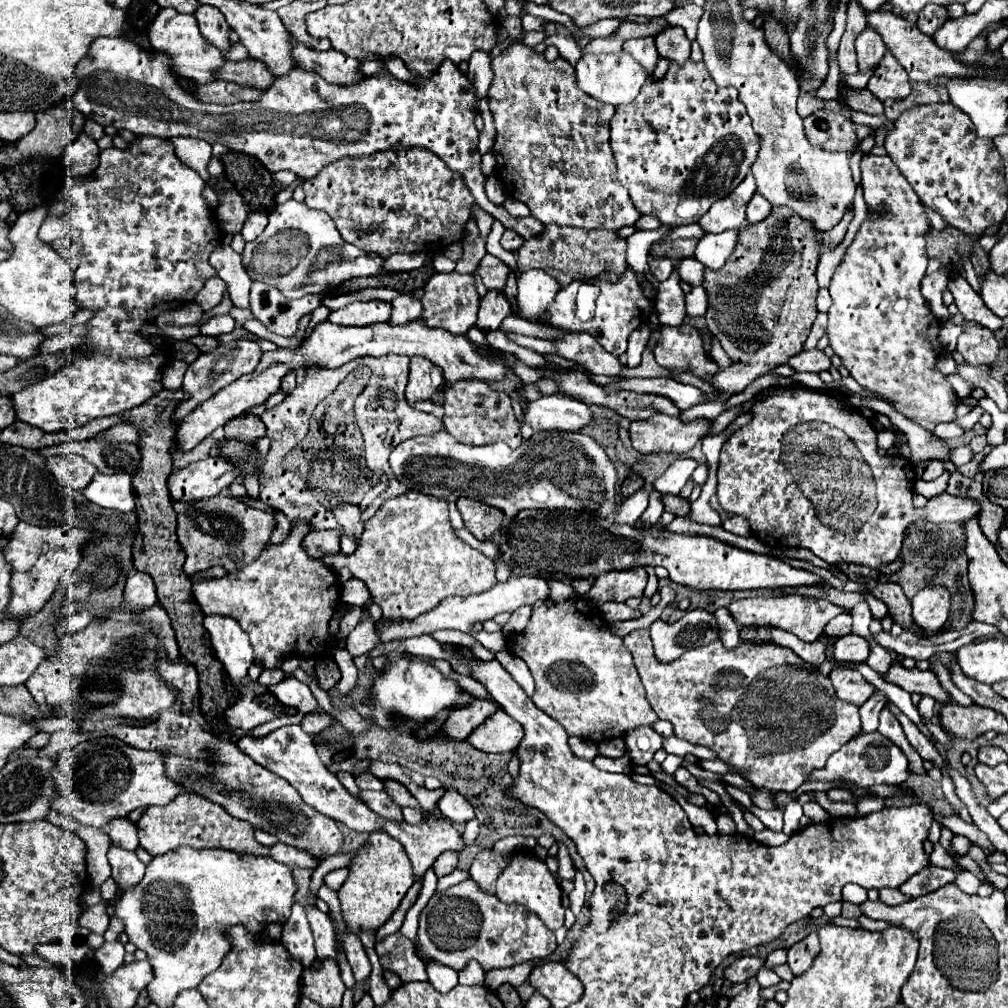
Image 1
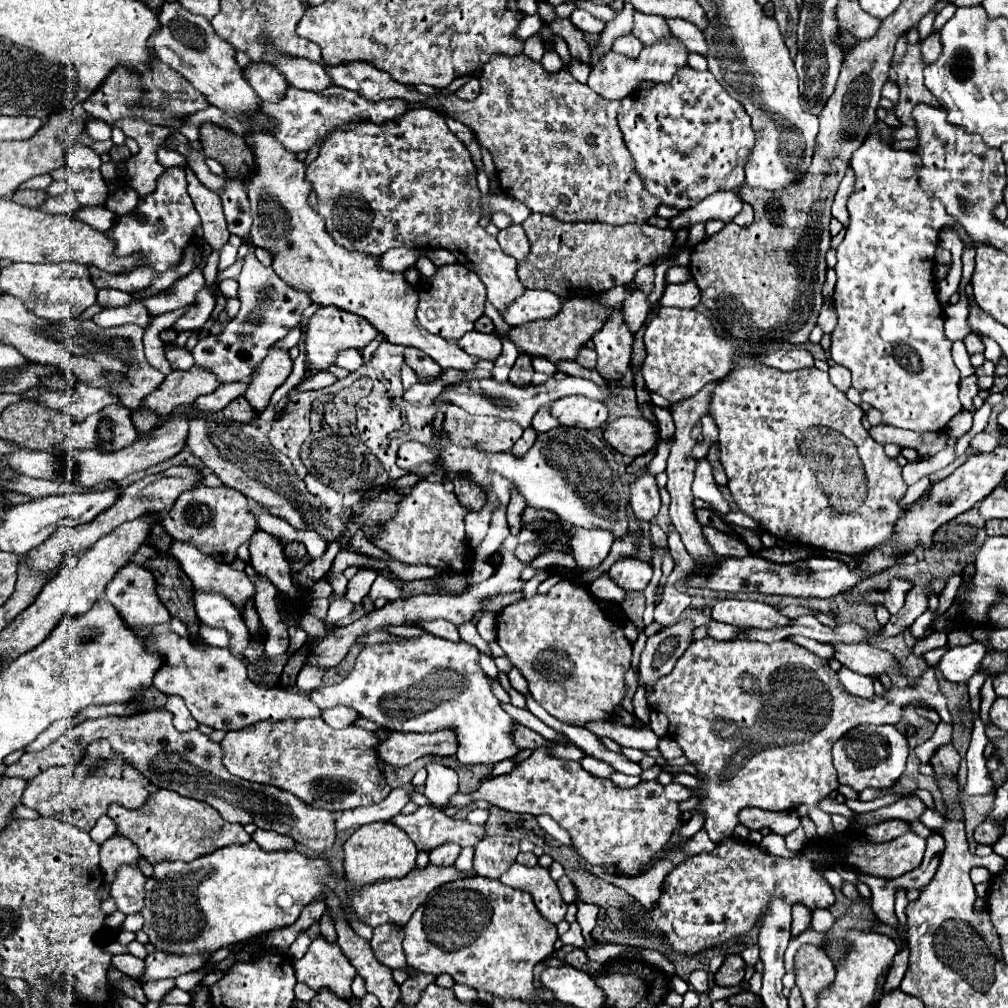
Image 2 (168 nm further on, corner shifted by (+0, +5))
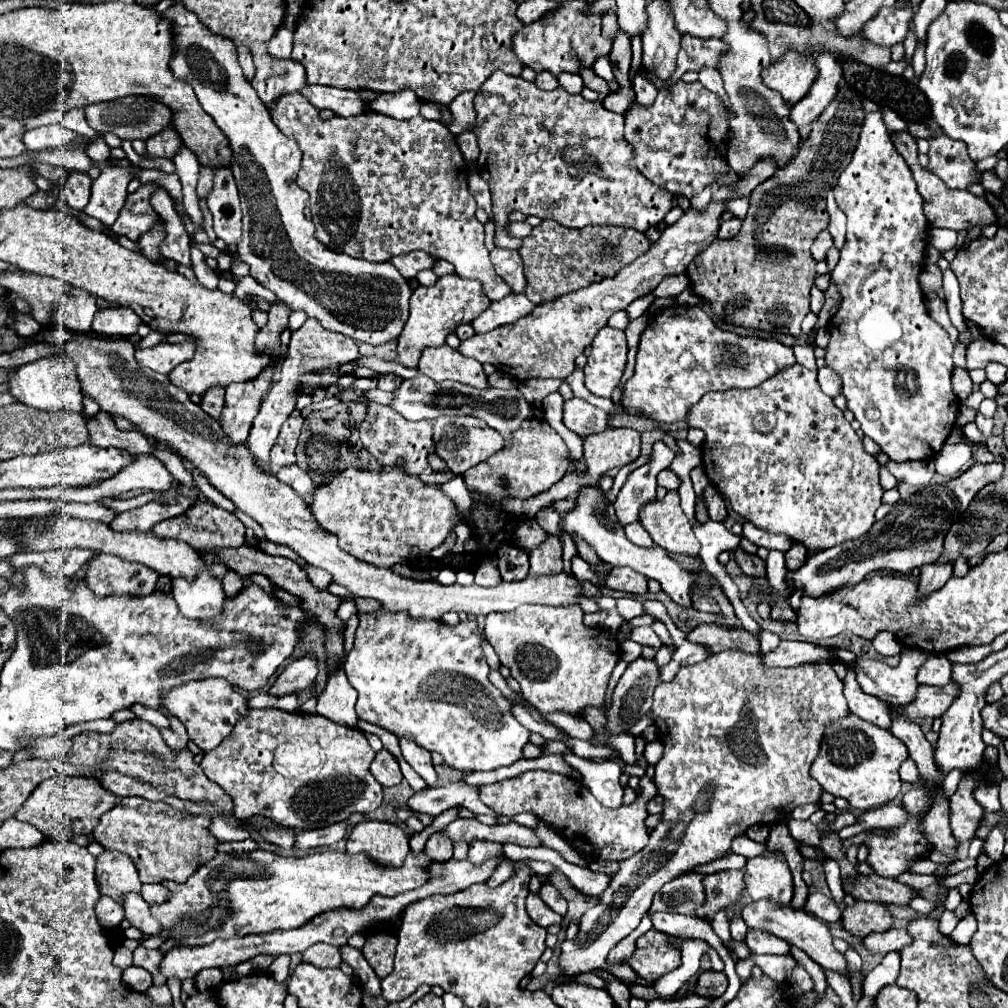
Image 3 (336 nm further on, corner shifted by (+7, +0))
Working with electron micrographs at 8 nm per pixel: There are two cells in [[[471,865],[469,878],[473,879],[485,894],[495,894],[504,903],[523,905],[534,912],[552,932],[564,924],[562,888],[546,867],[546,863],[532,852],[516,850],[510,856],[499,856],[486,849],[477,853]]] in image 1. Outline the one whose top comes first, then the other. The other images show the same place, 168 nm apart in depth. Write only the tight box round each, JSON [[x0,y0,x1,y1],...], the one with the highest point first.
[[469,850,509,894],[495,850,565,932]]

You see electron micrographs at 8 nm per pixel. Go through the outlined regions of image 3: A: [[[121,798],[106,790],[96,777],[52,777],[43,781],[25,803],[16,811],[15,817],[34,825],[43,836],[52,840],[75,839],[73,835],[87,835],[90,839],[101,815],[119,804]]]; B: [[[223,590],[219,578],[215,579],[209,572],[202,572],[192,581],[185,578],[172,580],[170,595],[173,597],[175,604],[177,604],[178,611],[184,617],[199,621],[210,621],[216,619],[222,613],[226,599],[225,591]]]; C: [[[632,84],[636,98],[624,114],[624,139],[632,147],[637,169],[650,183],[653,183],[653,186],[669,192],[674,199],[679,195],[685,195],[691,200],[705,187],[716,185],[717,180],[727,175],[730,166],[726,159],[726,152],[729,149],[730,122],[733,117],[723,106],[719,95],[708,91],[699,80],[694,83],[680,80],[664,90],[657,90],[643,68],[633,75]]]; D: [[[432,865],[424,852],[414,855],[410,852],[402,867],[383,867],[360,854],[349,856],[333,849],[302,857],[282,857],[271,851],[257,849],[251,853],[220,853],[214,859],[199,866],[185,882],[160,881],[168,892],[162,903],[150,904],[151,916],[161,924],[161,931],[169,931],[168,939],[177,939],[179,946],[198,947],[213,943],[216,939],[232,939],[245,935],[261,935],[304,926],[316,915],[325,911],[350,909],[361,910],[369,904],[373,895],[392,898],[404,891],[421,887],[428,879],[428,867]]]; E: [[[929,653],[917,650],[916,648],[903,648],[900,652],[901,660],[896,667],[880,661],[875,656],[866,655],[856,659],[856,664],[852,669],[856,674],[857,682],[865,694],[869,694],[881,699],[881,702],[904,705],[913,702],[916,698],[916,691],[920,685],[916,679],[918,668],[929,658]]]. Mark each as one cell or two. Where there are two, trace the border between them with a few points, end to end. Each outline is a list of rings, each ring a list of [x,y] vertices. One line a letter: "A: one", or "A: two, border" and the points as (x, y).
A: one
B: one
C: two, border (658, 90), (656, 97), (650, 105), (642, 105), (635, 102)
D: one
E: one

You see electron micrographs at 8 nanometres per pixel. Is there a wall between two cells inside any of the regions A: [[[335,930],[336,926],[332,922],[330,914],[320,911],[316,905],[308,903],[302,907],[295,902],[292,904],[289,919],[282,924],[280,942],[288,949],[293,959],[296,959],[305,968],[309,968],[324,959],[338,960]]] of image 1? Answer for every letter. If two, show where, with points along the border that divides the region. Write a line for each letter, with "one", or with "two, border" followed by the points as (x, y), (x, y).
A: two, border (303, 907), (313, 936), (314, 960), (316, 962)

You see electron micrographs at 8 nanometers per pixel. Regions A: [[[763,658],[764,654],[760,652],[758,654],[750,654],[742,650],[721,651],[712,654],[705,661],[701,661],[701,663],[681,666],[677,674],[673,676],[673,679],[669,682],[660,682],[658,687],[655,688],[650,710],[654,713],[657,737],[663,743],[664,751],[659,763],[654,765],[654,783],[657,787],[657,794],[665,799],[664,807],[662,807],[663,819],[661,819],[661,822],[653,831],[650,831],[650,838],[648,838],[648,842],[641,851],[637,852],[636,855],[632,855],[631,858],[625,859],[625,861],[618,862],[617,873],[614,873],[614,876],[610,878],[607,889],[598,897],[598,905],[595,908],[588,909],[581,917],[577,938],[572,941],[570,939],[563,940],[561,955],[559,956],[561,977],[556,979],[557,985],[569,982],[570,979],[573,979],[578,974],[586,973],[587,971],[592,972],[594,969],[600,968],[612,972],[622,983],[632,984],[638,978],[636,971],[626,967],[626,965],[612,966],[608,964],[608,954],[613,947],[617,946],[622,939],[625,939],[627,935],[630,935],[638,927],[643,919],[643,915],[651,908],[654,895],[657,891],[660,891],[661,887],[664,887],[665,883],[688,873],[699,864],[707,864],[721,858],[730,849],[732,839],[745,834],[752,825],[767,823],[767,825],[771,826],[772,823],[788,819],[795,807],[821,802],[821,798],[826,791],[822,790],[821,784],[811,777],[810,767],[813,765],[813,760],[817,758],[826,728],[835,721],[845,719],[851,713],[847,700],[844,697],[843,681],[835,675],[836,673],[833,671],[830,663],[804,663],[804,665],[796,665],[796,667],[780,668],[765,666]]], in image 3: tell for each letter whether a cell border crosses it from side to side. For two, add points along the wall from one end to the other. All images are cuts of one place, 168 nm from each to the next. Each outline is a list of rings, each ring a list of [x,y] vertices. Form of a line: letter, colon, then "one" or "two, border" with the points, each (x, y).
A: one

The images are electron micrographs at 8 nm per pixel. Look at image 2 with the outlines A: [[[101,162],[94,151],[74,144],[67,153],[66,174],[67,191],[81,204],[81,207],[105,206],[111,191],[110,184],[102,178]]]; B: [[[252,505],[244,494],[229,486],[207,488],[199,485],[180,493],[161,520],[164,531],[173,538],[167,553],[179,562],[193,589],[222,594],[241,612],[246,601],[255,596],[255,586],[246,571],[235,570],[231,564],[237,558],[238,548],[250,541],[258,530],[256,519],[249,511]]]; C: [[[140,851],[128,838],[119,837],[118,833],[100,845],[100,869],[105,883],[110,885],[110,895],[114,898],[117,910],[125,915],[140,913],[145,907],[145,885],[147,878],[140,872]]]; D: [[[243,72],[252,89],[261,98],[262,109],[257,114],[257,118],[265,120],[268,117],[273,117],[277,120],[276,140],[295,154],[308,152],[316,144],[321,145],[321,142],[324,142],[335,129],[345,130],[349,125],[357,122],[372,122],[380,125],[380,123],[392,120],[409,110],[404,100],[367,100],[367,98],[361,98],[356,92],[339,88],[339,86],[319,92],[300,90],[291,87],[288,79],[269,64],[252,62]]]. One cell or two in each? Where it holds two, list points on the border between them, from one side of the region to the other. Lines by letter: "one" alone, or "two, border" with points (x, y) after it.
A: one
B: two, border (173, 539), (190, 541), (217, 561), (230, 564)
C: two, border (137, 868), (127, 864), (122, 865), (115, 872), (110, 885)
D: two, border (290, 86), (278, 101), (261, 101)

